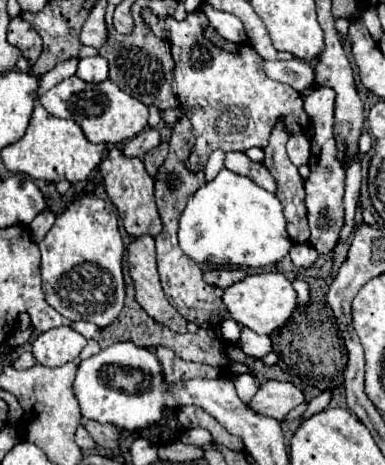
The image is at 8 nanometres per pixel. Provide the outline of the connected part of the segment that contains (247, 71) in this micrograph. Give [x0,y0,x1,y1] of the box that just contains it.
[171,33,309,171]

